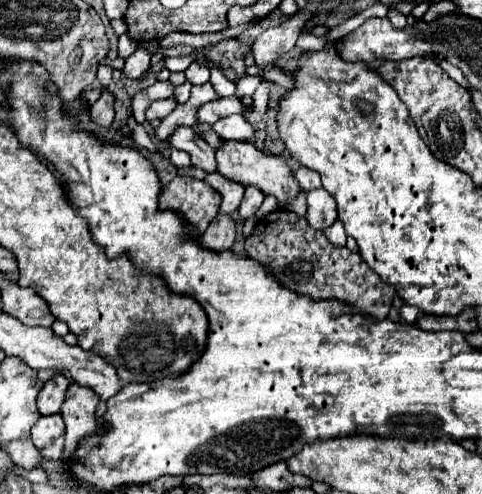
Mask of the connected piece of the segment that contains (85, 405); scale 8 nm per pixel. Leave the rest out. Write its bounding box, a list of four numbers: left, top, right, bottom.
[62,383,98,459]

